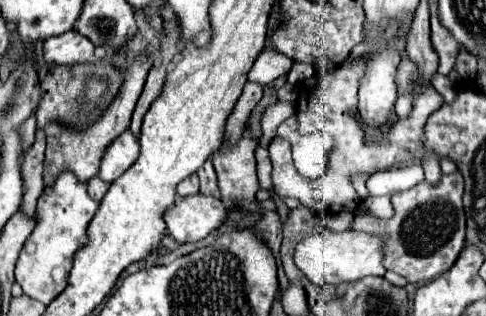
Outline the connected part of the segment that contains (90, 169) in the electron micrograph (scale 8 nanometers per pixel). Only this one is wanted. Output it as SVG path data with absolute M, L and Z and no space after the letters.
M117 50L111 60L117 66L121 66L127 76L125 76L125 84L123 84L121 92L111 102L111 106L103 112L103 116L91 128L81 130L81 132L69 130L69 128L59 126L59 124L47 124L47 128L45 128L45 134L47 134L47 150L45 150L45 172L43 172L45 188L51 188L53 182L55 182L55 178L63 170L71 170L79 178L79 182L87 184L91 178L95 178L99 174L101 158L103 158L107 146L129 128L133 108L135 108L137 98L139 98L139 94L143 90L143 84L145 84L145 76L147 76L147 70L149 70L149 62L147 62L147 58L141 58L133 66L125 66L123 56L121 56L121 50Z

